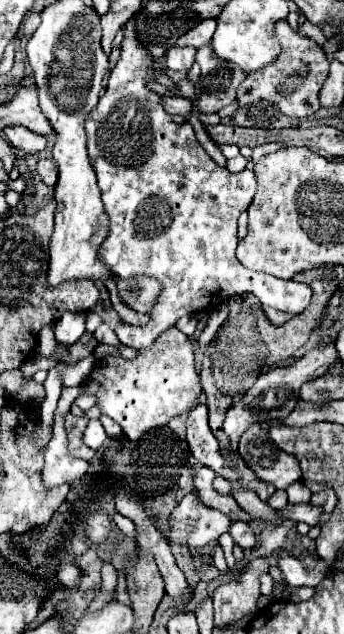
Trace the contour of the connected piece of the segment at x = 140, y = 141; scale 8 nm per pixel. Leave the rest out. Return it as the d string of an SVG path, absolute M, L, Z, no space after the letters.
M134 18L124 26L124 40L120 44L120 60L110 72L108 88L96 108L86 118L86 146L88 156L98 176L98 186L102 192L102 202L106 214L110 216L110 234L106 244L100 248L100 258L122 278L132 274L150 274L162 282L162 294L150 314L150 322L142 328L122 324L116 328L116 336L122 346L136 350L148 348L154 340L174 326L182 316L200 312L214 304L214 300L228 300L236 294L254 294L264 306L272 306L286 314L302 314L312 298L308 284L294 280L282 280L270 274L260 274L246 270L236 258L238 246L238 216L250 206L250 198L256 190L256 178L252 170L242 170L238 174L220 168L198 144L196 134L188 122L176 124L172 116L164 110L162 98L148 88L154 80L154 72L164 66L156 60L150 50L138 40L138 30Z

